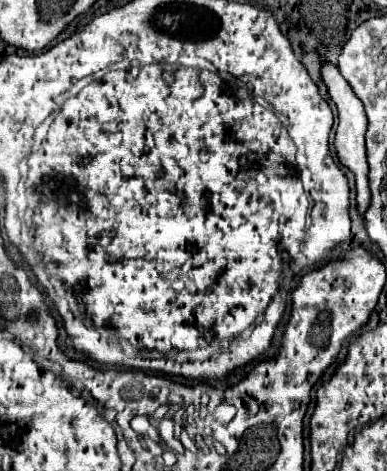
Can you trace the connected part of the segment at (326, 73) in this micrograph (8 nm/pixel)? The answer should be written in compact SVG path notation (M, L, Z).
M324 60L322 62L322 70L320 70L320 76L322 76L322 82L326 84L328 88L328 94L332 98L332 102L336 104L338 108L338 118L340 118L340 124L336 128L336 136L334 136L334 148L338 152L338 158L340 162L354 174L356 178L356 208L358 208L358 214L364 216L368 206L370 206L370 188L368 188L368 162L366 162L366 146L364 146L364 132L366 132L366 114L364 114L364 106L360 102L360 98L350 90L350 84L342 78L340 70L336 64Z

